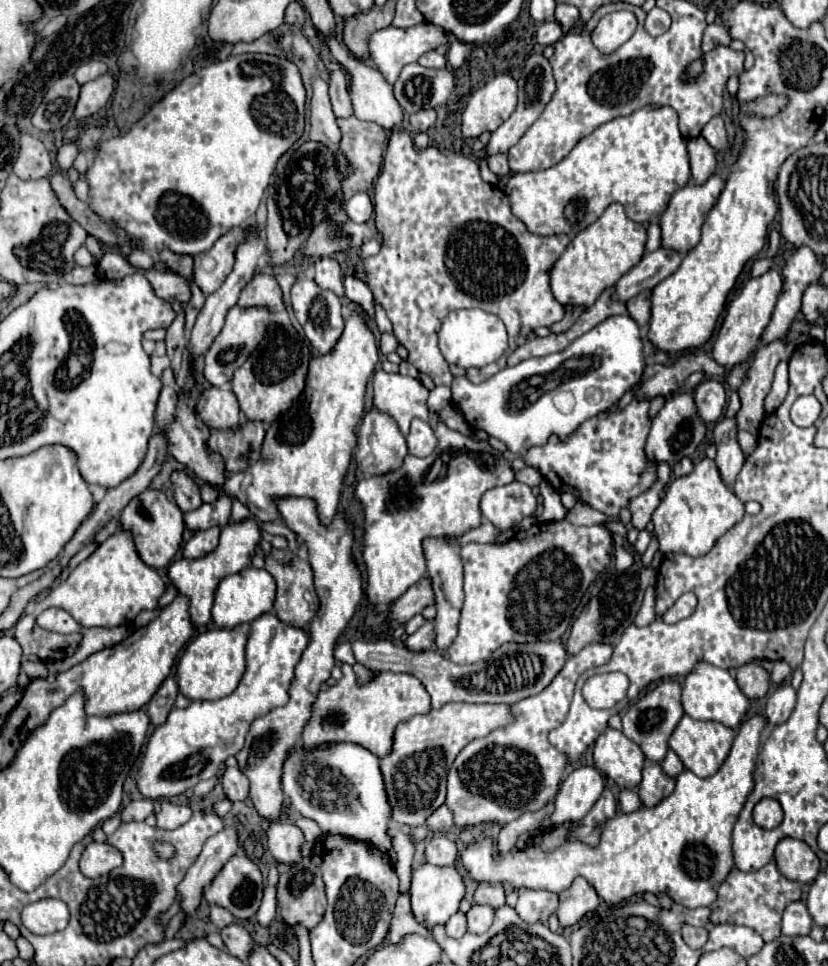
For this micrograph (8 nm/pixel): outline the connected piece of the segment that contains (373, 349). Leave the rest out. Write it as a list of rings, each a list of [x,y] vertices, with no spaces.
[[[353,313],[349,319],[345,319],[345,331],[343,331],[339,343],[335,345],[333,353],[315,355],[311,359],[307,385],[305,385],[303,395],[297,399],[297,403],[287,413],[283,413],[267,429],[265,441],[263,441],[263,447],[261,447],[263,459],[251,463],[245,471],[229,475],[229,479],[225,479],[225,483],[221,487],[213,487],[211,483],[203,483],[201,485],[203,501],[213,503],[221,493],[227,493],[227,495],[239,499],[243,505],[247,505],[249,511],[257,519],[261,519],[263,523],[273,523],[275,519],[281,519],[281,513],[277,511],[277,503],[273,503],[273,499],[307,497],[307,499],[313,499],[317,503],[317,515],[319,515],[321,523],[329,525],[333,521],[335,513],[337,513],[339,493],[341,493],[343,477],[345,477],[349,461],[351,461],[351,451],[357,445],[355,427],[361,421],[363,411],[365,411],[363,395],[365,395],[367,379],[373,373],[373,367],[375,367],[377,359],[379,359],[379,353],[377,353],[377,343],[375,343],[373,333],[367,329],[361,315]]]

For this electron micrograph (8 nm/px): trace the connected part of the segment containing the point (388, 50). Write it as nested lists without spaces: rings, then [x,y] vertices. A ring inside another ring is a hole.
[[[419,23],[407,29],[397,29],[397,27],[385,27],[377,33],[371,35],[369,39],[369,51],[371,51],[371,59],[377,65],[377,69],[385,75],[385,79],[389,83],[397,81],[397,75],[401,73],[401,69],[409,63],[415,63],[423,53],[433,51],[441,45],[449,45],[449,35],[447,31],[443,31],[441,27],[433,25],[433,23]]]

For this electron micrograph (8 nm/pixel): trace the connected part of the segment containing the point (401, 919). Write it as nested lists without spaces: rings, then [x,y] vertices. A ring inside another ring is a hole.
[[[401,895],[399,901],[397,901],[397,907],[395,907],[395,911],[393,911],[391,929],[389,929],[389,933],[387,933],[385,943],[389,943],[389,945],[399,943],[405,935],[411,935],[411,933],[429,937],[429,929],[427,929],[425,925],[417,923],[417,919],[413,919],[409,897],[407,897],[407,895]]]

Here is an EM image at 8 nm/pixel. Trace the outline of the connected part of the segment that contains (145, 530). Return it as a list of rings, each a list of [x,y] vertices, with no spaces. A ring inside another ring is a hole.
[[[147,489],[135,499],[127,503],[127,507],[121,511],[121,529],[131,529],[135,547],[139,557],[153,569],[165,569],[173,561],[175,553],[181,547],[183,531],[185,531],[185,519],[181,509],[165,497],[163,491]]]

